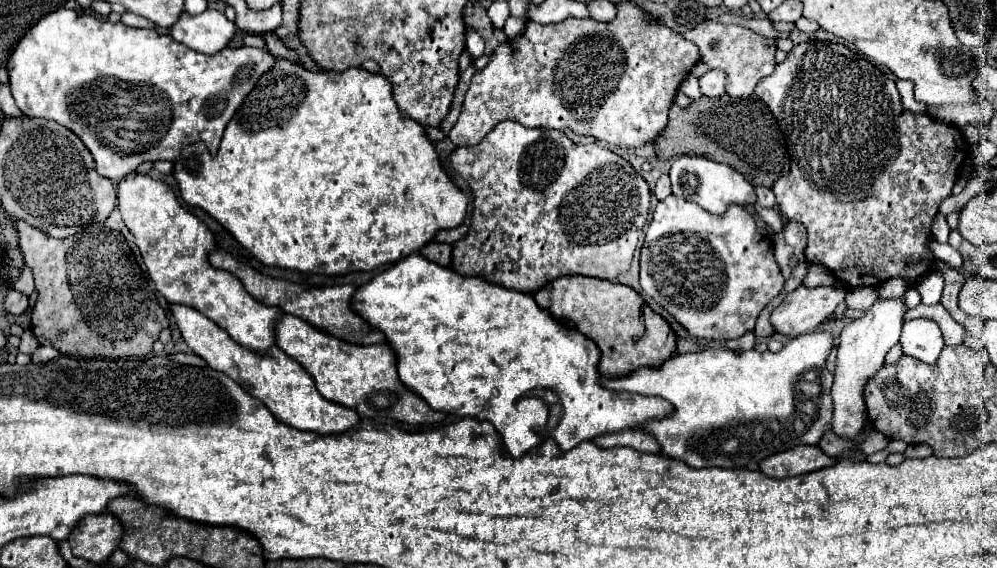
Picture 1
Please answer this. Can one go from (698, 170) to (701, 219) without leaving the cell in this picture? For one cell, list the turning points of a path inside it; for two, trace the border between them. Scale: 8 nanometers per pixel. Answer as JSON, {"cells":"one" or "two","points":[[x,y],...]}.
{"cells":"two","points":[[672,193],[679,198],[684,198],[689,202],[698,204],[703,210],[707,210],[707,212],[715,216],[724,215],[728,209]]}

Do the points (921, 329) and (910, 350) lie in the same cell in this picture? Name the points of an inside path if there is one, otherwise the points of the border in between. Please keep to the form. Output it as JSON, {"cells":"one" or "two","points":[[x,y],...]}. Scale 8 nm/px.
{"cells":"one","points":[[913,340]]}

